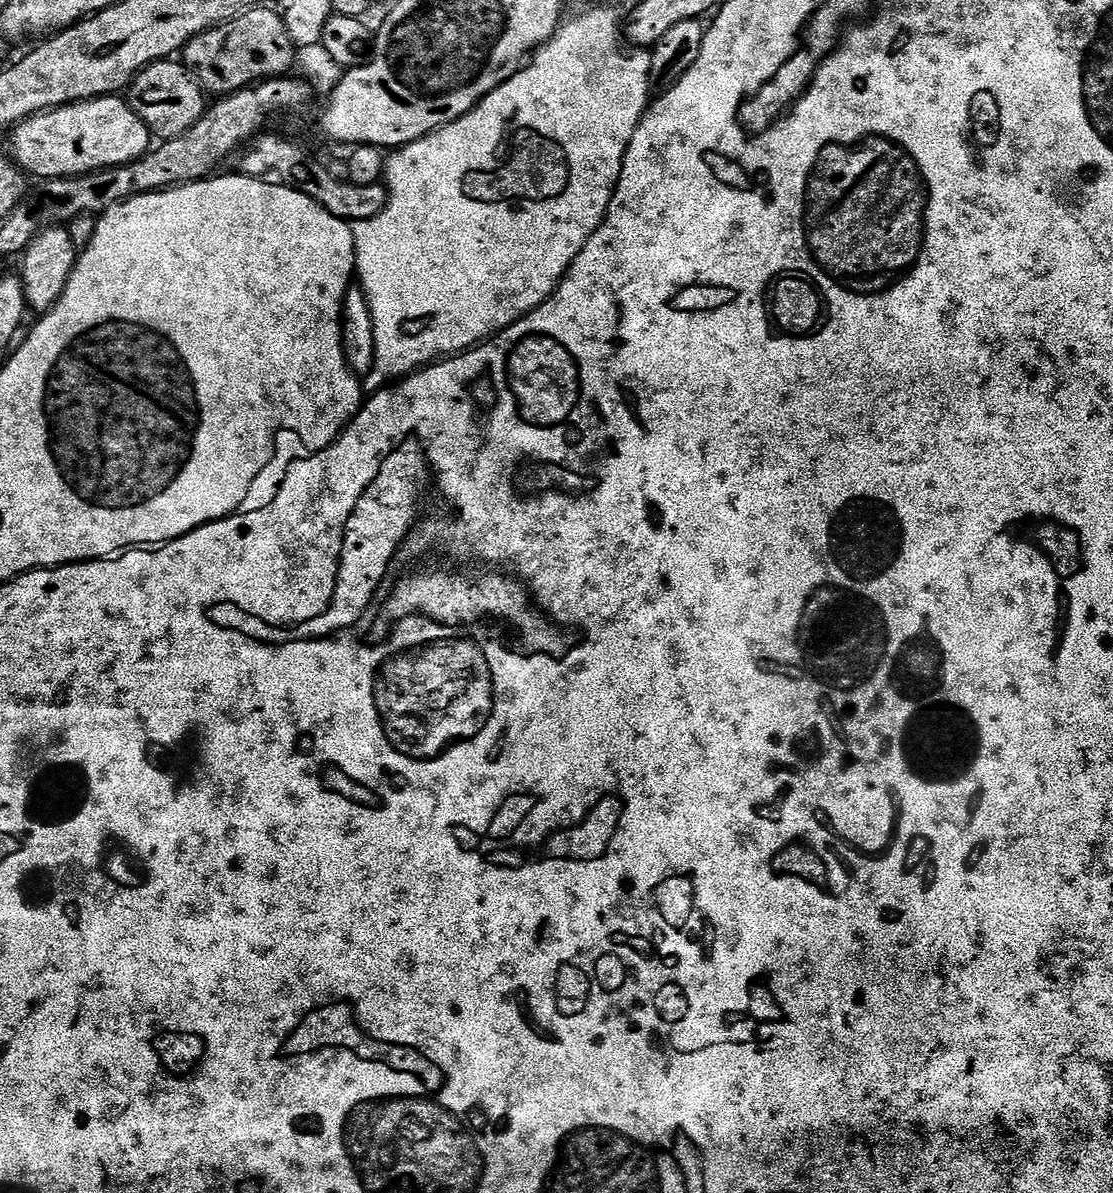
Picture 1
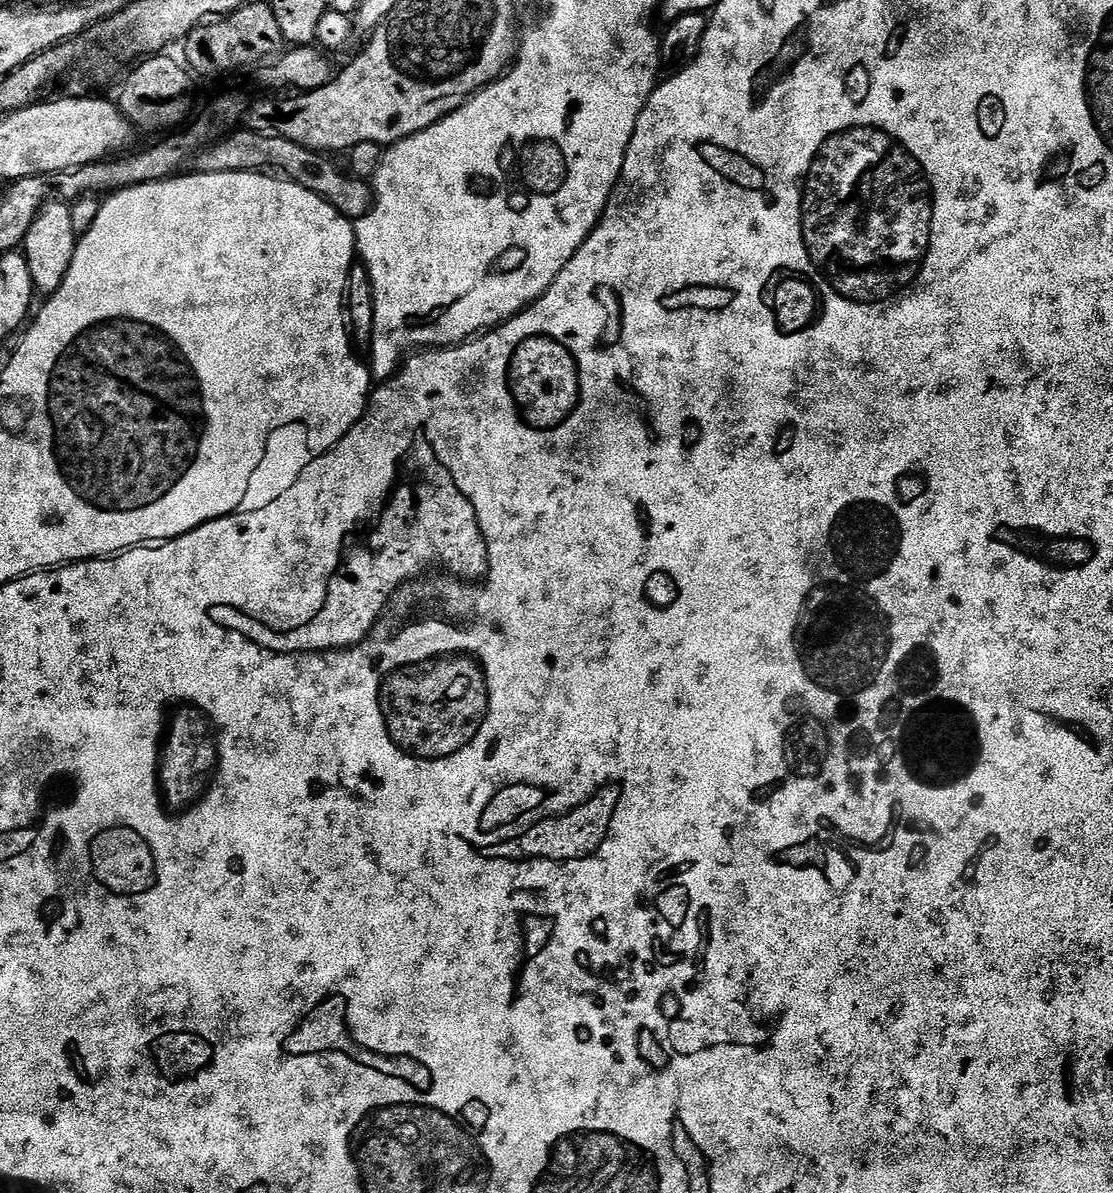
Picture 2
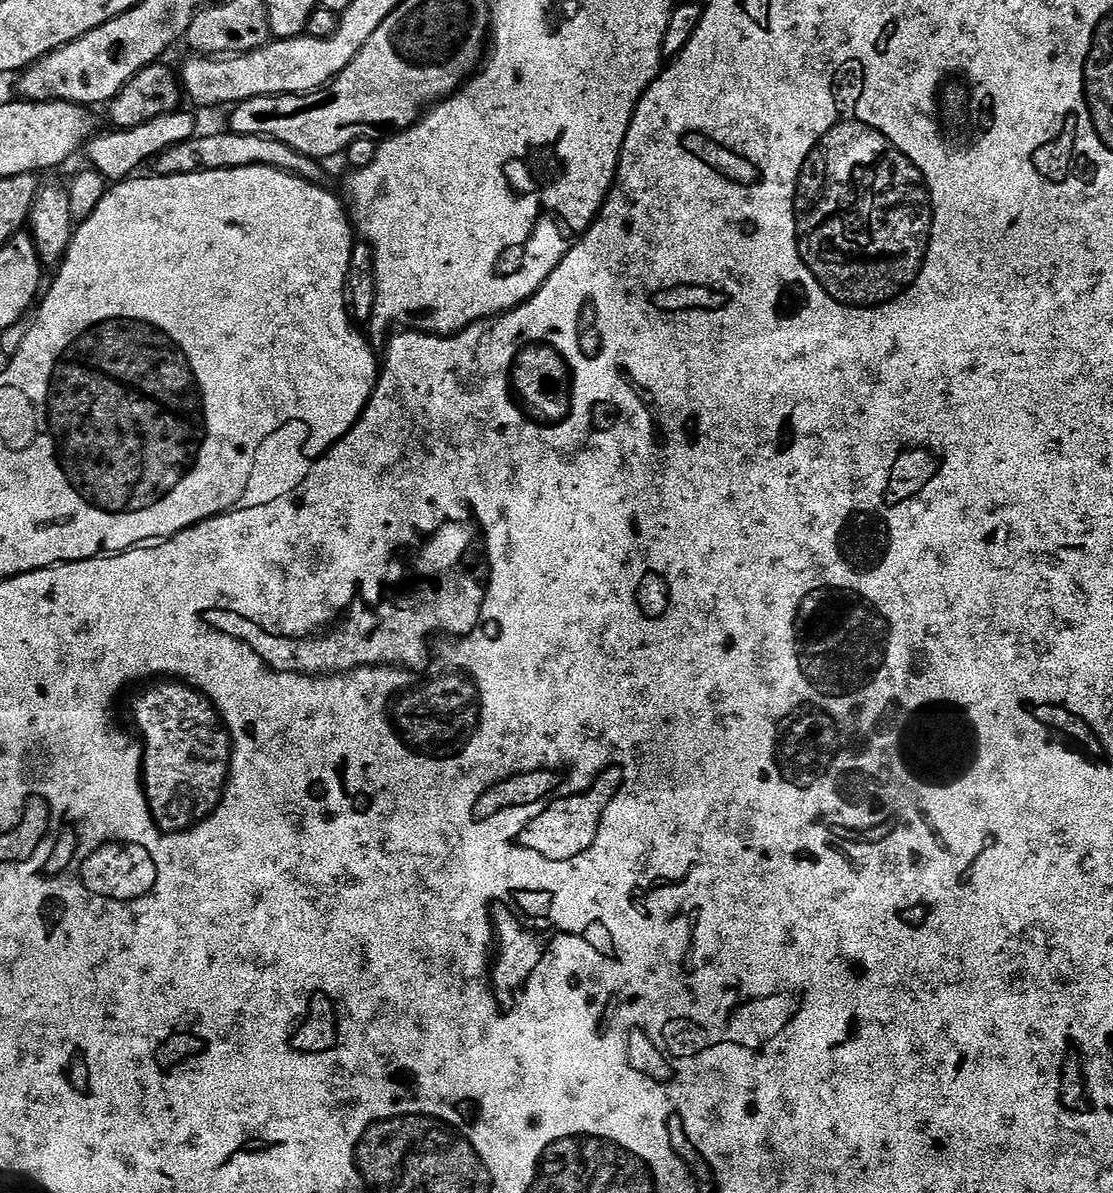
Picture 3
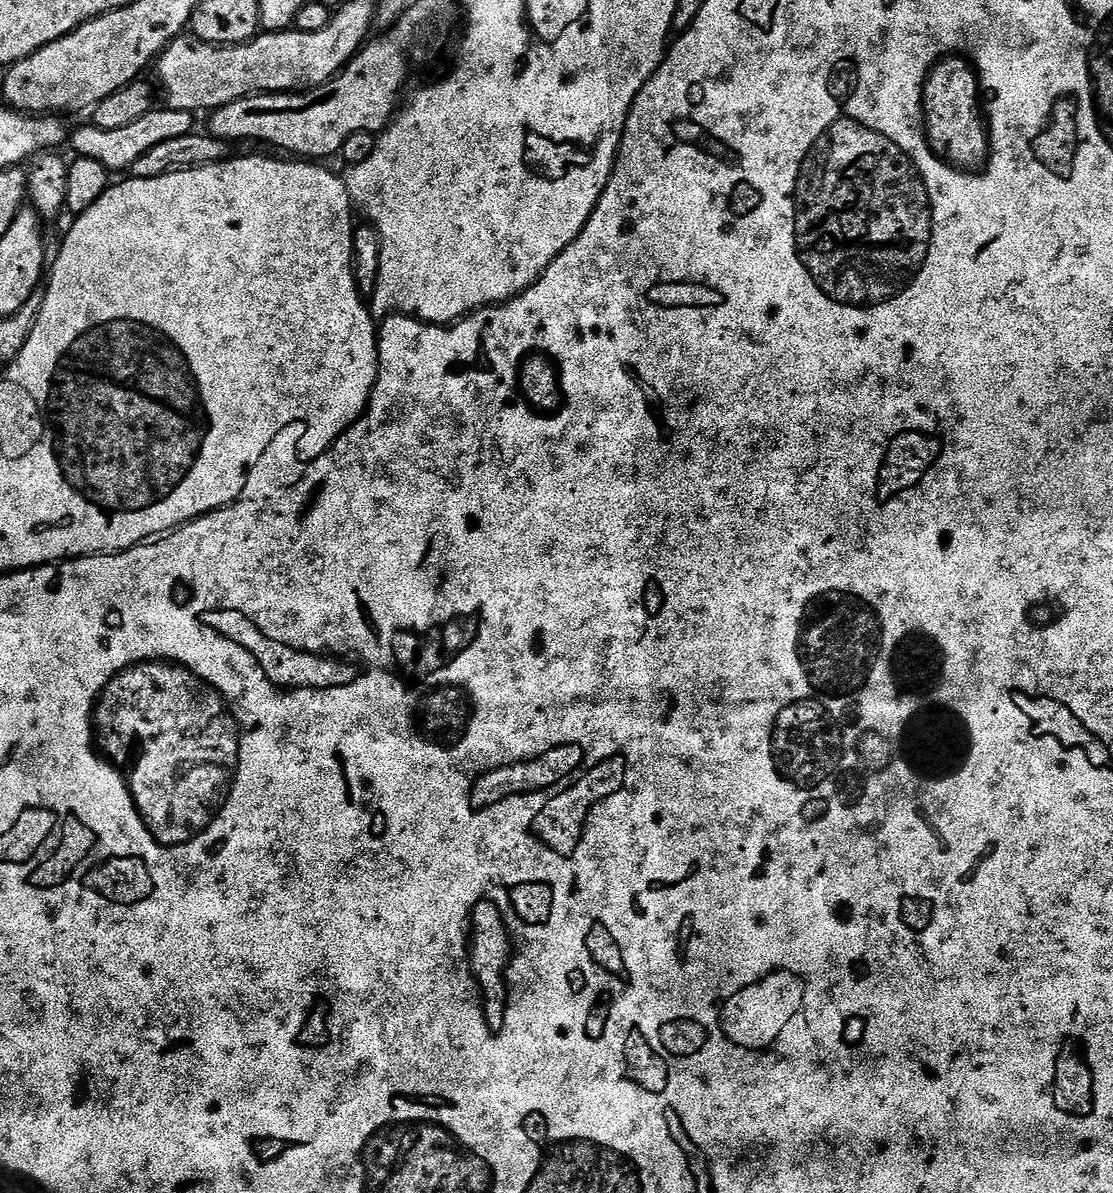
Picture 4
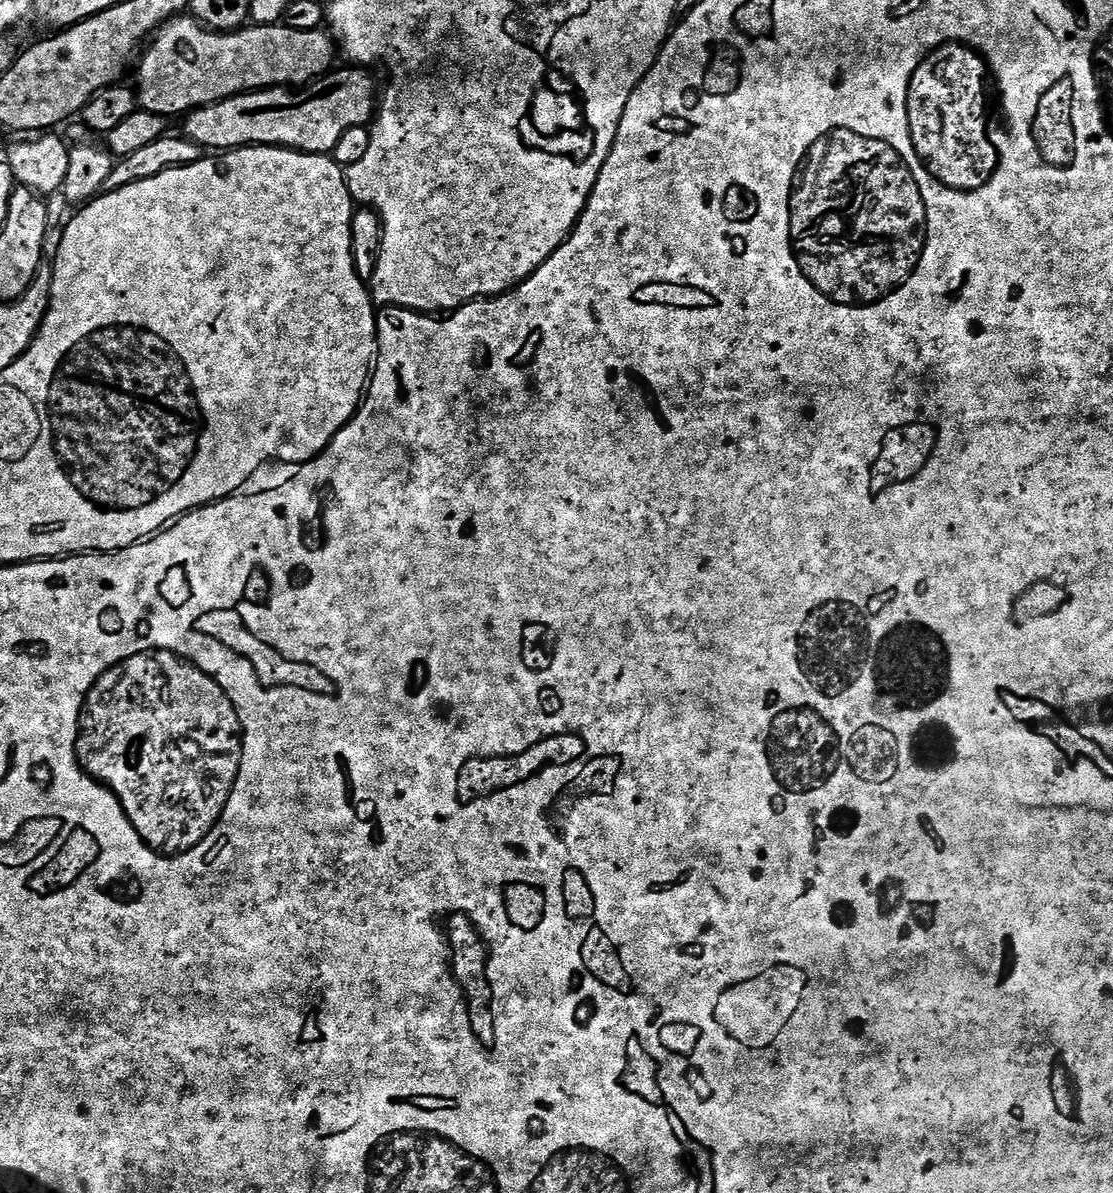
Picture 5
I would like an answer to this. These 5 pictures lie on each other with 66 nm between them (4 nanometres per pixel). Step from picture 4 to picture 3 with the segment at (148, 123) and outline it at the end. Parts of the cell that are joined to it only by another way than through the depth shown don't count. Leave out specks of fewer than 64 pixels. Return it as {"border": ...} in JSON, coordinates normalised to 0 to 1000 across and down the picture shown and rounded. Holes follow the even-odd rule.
{"border":[[[159,92],[142,99],[135,100],[128,106],[113,108],[97,109],[95,112],[87,111],[79,118],[75,124],[85,143],[93,146],[99,153],[108,153],[118,148],[126,137],[130,137],[144,130],[156,122],[162,122],[165,118],[173,117],[177,113],[175,99],[166,92]]]}

